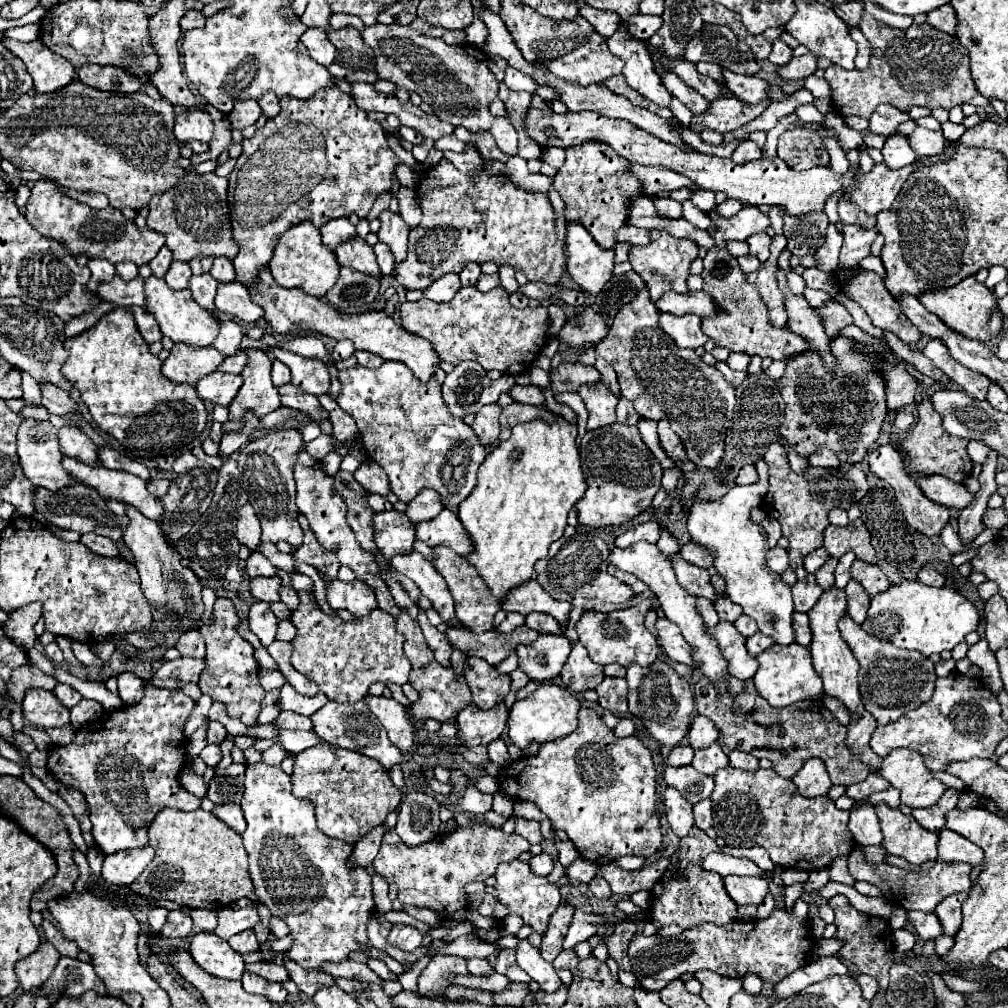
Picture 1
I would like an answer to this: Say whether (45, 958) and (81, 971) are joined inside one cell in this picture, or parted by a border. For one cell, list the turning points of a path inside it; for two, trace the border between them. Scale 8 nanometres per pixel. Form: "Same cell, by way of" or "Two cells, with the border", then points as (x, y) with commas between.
Two cells, with the border (36, 991), (40, 989), (40, 985), (43, 985), (51, 977), (51, 974), (53, 973), (53, 970), (55, 969), (55, 966), (57, 965), (60, 956)

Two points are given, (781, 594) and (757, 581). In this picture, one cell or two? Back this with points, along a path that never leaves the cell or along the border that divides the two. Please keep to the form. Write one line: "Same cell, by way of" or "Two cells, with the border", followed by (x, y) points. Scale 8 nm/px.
Same cell, by way of (782, 603)

